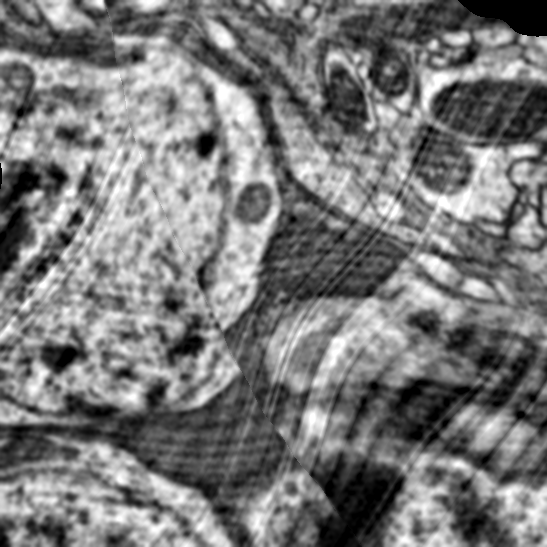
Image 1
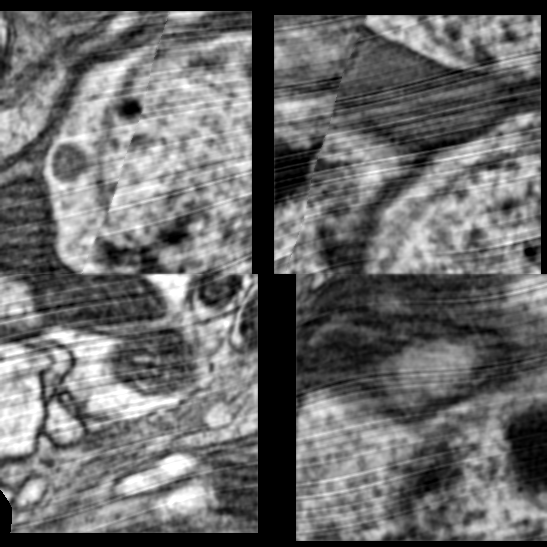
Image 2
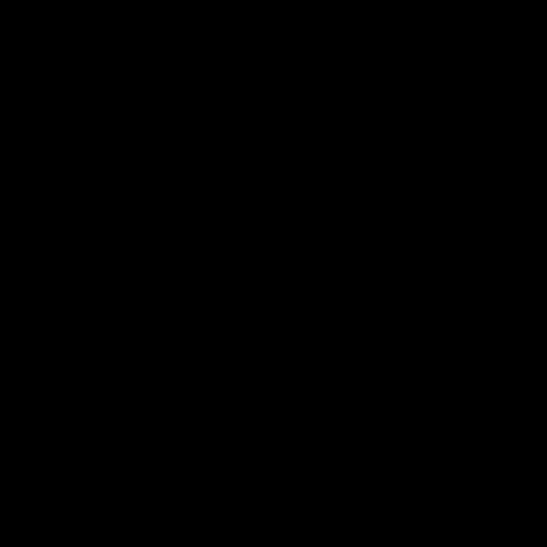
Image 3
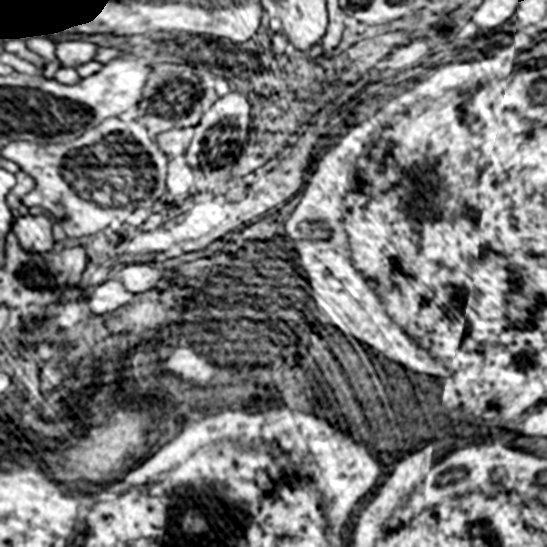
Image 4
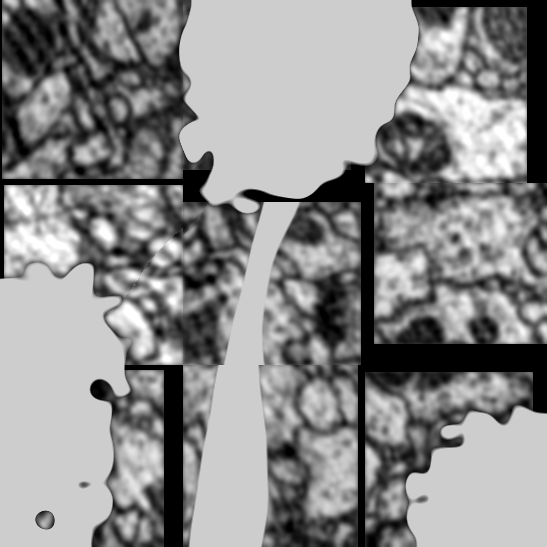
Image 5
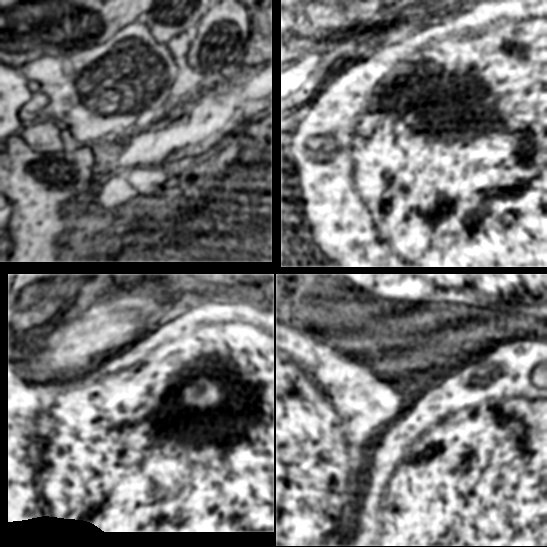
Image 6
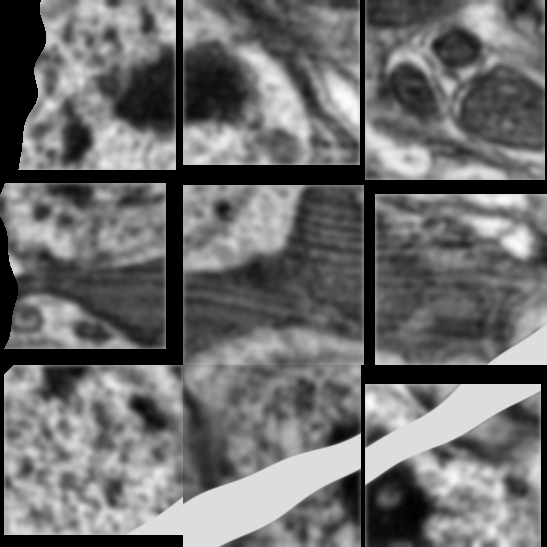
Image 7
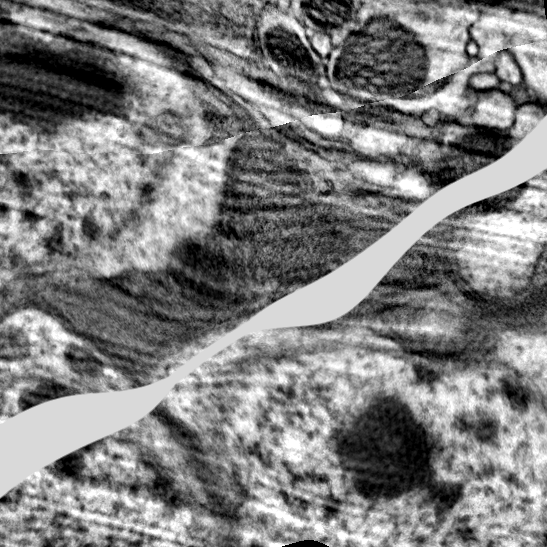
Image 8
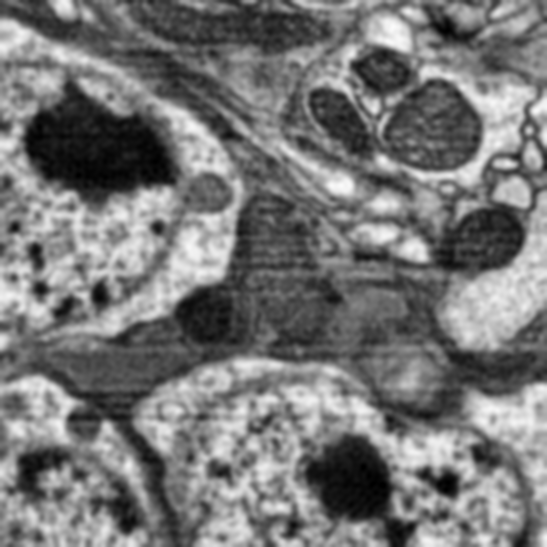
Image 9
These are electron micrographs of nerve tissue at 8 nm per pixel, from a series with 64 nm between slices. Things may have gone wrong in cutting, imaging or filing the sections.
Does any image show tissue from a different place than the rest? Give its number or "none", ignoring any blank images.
5

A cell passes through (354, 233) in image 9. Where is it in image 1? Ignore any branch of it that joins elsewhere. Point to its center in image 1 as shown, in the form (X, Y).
(441, 269)

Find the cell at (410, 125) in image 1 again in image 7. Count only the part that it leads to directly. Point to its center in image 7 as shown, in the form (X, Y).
(449, 85)

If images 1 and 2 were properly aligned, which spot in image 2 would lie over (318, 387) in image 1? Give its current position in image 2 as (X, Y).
(287, 86)

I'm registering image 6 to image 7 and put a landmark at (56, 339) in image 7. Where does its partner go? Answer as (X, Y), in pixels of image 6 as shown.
(509, 394)

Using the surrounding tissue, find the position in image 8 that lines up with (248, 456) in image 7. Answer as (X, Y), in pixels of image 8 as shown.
(260, 478)

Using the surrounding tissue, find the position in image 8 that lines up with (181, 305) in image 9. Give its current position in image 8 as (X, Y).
(172, 255)

